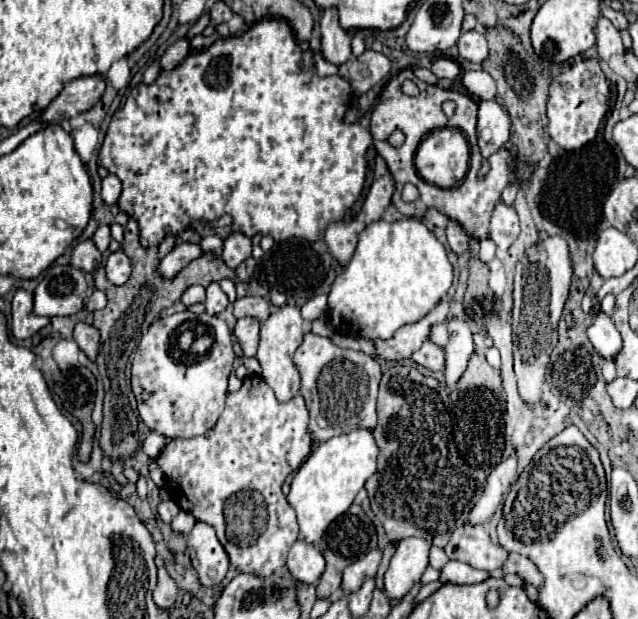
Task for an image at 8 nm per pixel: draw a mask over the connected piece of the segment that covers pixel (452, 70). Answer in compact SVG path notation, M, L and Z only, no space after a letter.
M438 58L434 64L432 64L432 72L438 76L438 78L448 78L448 80L456 80L460 76L460 66L456 60L450 60L450 58Z

